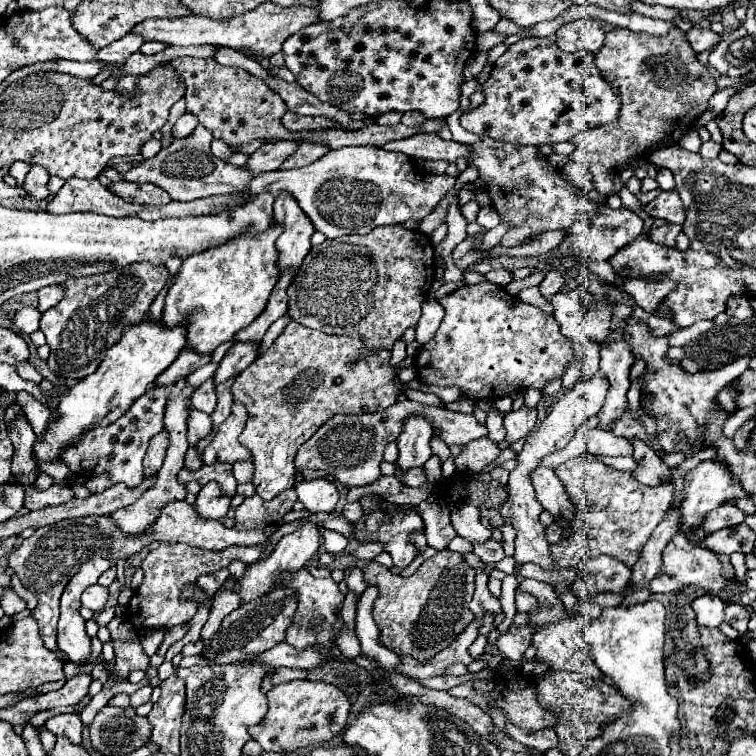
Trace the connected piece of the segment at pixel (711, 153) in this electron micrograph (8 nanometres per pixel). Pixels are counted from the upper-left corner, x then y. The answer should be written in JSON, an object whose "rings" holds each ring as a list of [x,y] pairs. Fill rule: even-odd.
{"rings":[[[708,140],[708,142],[704,142],[704,144],[700,146],[700,152],[698,152],[698,154],[700,154],[702,158],[716,158],[720,150],[722,150],[720,144],[716,144],[714,140]]]}

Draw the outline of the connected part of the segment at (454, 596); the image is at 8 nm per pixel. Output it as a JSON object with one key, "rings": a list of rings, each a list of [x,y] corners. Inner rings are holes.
{"rings":[[[440,550],[436,556],[424,560],[408,578],[392,574],[378,562],[368,562],[362,570],[366,584],[376,584],[380,588],[380,596],[372,610],[380,628],[380,640],[398,656],[412,656],[420,662],[428,662],[448,648],[474,620],[468,608],[474,596],[474,568],[470,568],[458,552]]]}

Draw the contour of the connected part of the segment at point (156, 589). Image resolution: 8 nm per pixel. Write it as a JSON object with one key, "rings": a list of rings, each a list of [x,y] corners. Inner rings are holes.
{"rings":[[[270,538],[262,542],[262,546],[228,546],[228,550],[220,552],[210,552],[210,550],[196,550],[194,546],[188,544],[164,544],[148,552],[146,560],[142,562],[144,570],[144,580],[140,588],[134,592],[132,600],[126,604],[124,612],[130,618],[136,628],[148,628],[148,626],[160,626],[160,628],[170,629],[178,624],[186,624],[194,614],[196,614],[196,604],[192,602],[180,602],[180,590],[188,582],[196,582],[198,576],[210,574],[220,570],[222,566],[228,566],[230,560],[240,558],[246,564],[252,560],[256,562],[266,546],[270,544]]]}

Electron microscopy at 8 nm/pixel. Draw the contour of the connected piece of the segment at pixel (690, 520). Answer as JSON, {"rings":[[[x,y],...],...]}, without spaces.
{"rings":[[[706,460],[700,462],[694,470],[688,472],[688,486],[684,486],[684,502],[680,502],[680,506],[676,506],[676,510],[680,510],[680,530],[678,532],[692,532],[696,528],[700,528],[704,524],[704,516],[714,510],[716,506],[734,500],[734,498],[742,498],[744,492],[738,484],[738,480],[728,472],[728,468],[724,468],[722,462],[718,460]]]}

